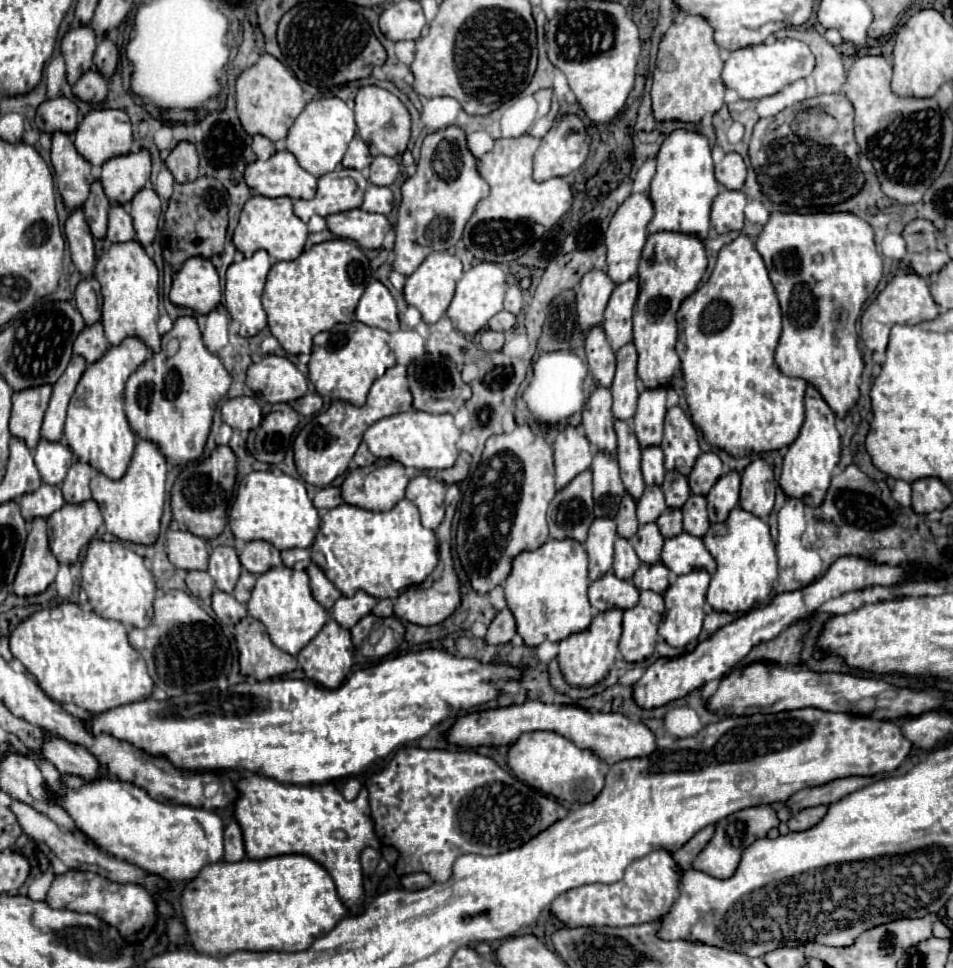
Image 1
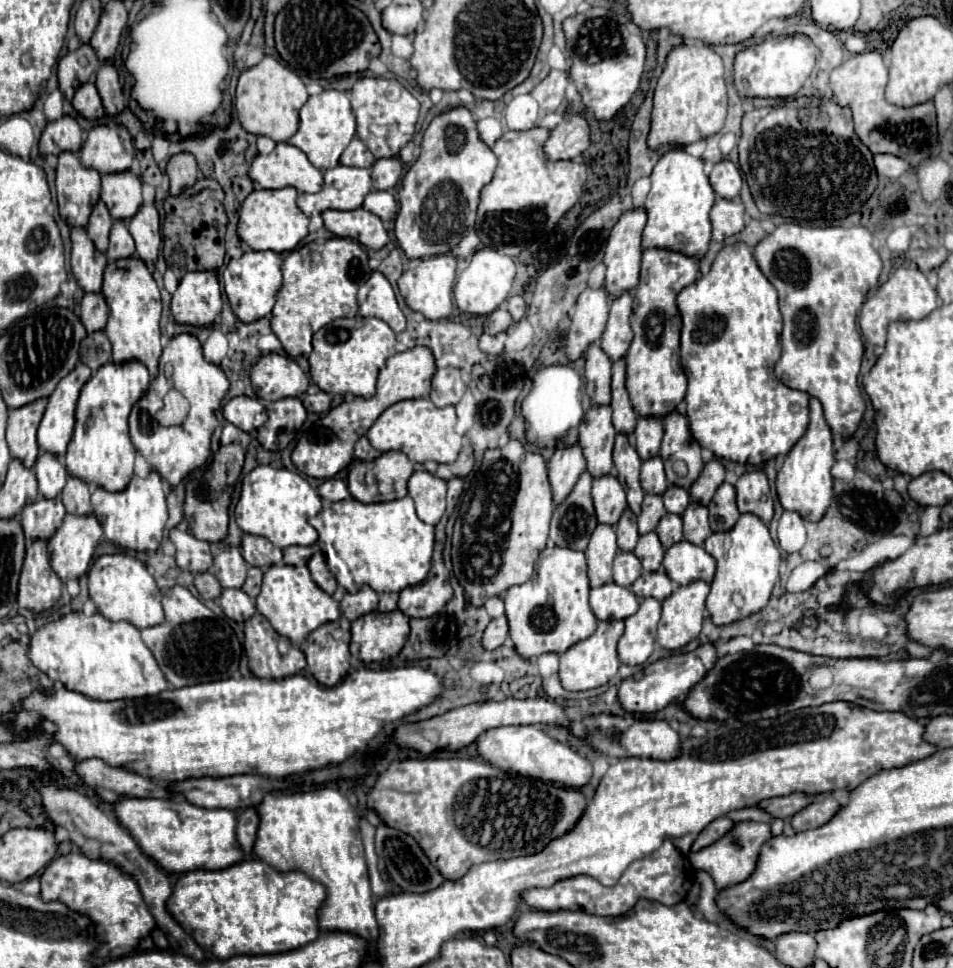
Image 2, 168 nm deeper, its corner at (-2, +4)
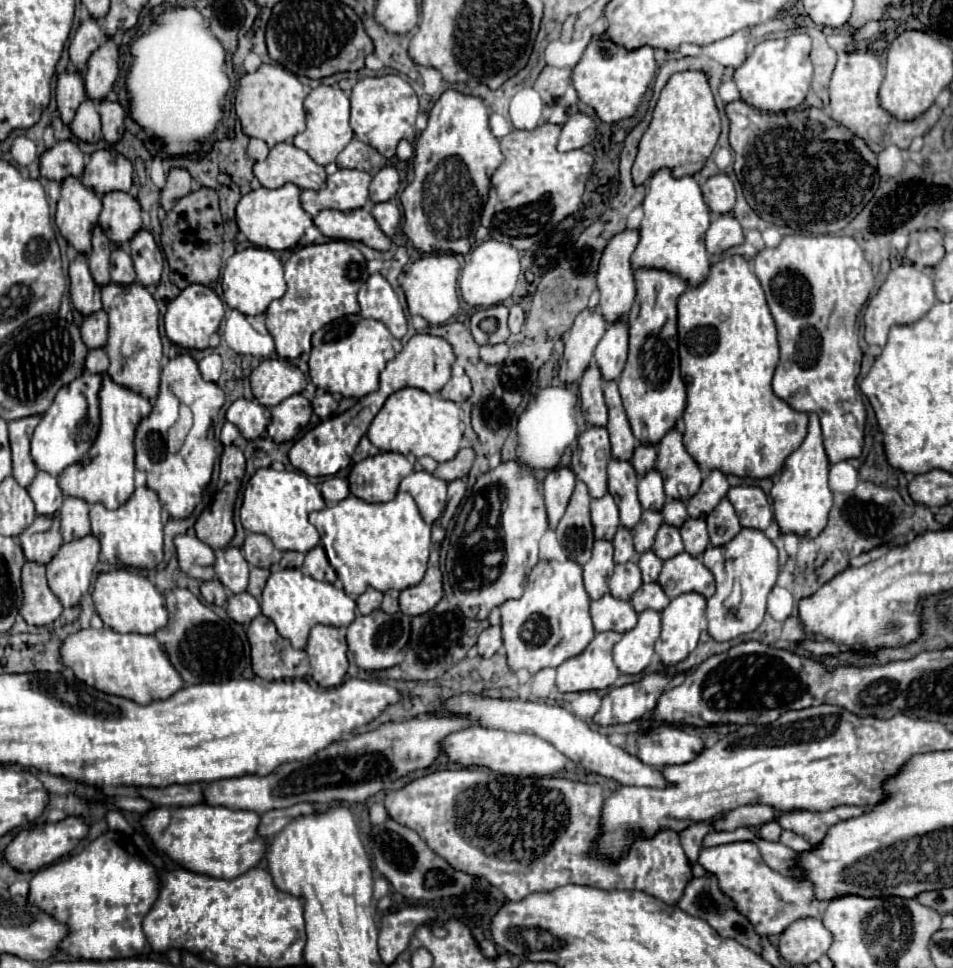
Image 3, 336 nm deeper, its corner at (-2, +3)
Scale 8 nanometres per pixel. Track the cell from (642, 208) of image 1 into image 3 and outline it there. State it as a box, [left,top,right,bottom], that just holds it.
[597,232,639,322]

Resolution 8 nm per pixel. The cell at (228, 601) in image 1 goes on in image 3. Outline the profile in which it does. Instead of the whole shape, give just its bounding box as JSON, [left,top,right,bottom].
[227,592,261,626]

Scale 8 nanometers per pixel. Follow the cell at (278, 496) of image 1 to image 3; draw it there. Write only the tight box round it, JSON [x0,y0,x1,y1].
[239,468,325,554]

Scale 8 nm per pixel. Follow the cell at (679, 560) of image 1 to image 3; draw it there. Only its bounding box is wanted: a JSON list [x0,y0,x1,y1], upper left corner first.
[657,552,715,598]

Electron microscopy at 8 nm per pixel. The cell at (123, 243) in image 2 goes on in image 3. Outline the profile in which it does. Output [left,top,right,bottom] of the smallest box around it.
[111,248,135,286]

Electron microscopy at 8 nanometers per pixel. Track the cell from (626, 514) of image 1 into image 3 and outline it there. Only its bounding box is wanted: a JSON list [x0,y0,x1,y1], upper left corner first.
[613,528,635,564]

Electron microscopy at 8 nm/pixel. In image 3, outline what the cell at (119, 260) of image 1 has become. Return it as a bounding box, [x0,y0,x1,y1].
[101,284,161,400]

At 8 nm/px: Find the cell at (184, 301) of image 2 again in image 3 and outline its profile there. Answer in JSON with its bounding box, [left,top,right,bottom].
[163,284,225,350]

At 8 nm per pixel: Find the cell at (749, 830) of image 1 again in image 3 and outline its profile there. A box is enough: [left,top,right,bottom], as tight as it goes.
[699,842,823,936]

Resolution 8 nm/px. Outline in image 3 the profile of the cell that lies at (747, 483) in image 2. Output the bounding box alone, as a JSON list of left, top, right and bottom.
[727,486,773,530]

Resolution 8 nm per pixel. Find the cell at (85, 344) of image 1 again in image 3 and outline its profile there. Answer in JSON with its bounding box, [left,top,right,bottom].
[85,348,109,374]

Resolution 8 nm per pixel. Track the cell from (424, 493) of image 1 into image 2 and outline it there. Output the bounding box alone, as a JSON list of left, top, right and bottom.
[409,471,447,525]

